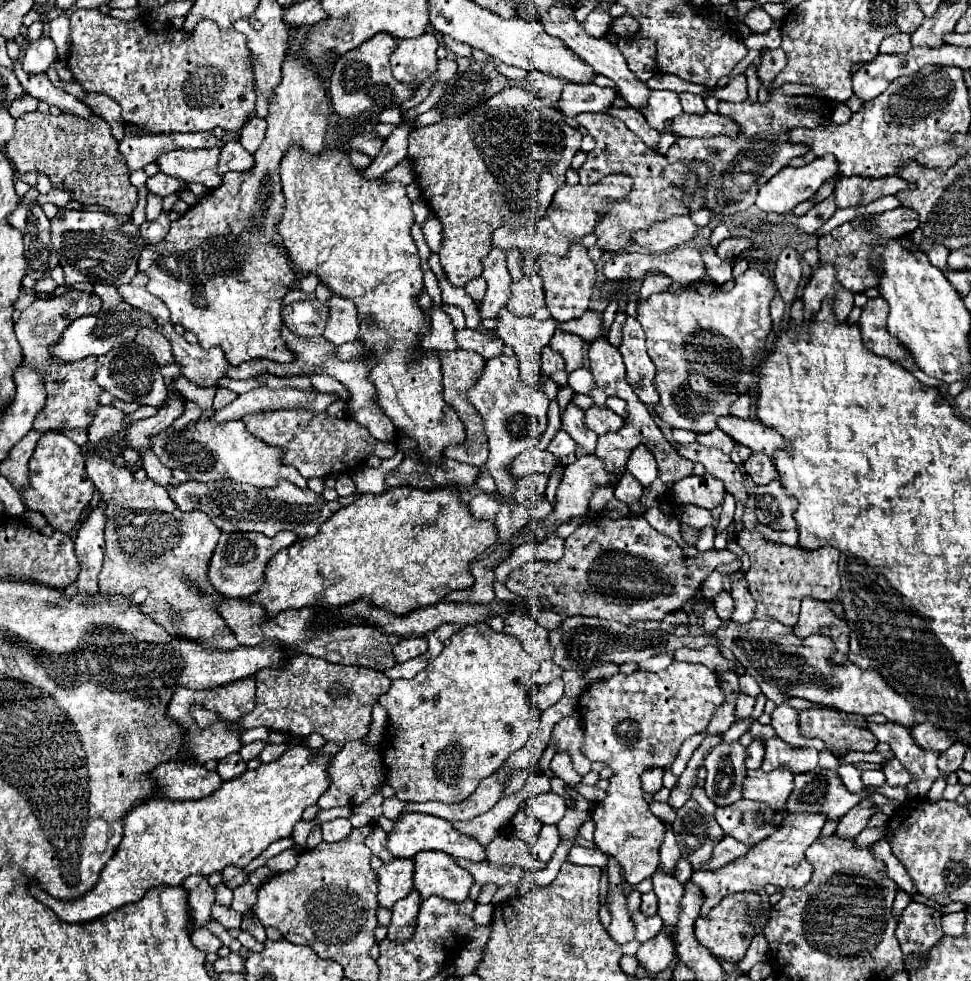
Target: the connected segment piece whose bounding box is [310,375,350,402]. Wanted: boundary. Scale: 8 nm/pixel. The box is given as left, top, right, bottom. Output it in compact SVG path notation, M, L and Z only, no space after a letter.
M313 375L310 378L310 382L312 382L313 386L317 390L320 390L320 392L338 392L344 402L350 400L350 392L346 390L346 386L342 386L342 384L340 384L336 378L332 378L332 376Z

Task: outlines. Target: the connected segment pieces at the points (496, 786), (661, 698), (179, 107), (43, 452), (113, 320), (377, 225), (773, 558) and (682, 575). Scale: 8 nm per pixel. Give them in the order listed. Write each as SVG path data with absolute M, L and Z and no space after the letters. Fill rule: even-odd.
M504 768L504 772L488 776L488 780L480 782L480 788L476 792L460 802L460 804L442 804L442 802L422 802L422 804L406 804L404 812L424 812L424 814L434 814L444 820L472 820L474 816L480 816L488 812L498 800L500 792L504 792L504 780L512 776L512 768Z
M672 662L666 670L660 670L656 674L636 670L626 676L618 672L608 680L594 682L578 700L578 714L582 716L584 726L584 744L580 752L588 760L600 760L614 770L606 798L596 804L591 816L595 823L594 842L602 852L608 852L620 862L624 870L624 880L630 886L642 882L644 878L650 878L656 872L660 860L660 846L666 832L664 824L650 812L648 802L640 794L640 774L648 766L672 766L682 742L692 734L706 730L716 706L722 704L722 700L724 694L720 690L716 672L702 664L686 662Z
M74 10L70 16L70 28L72 28L72 42L70 42L70 52L68 52L68 68L74 74L74 80L80 82L80 86L86 92L98 92L98 94L106 94L112 100L116 100L122 106L122 120L134 130L134 132L196 132L196 130L212 130L216 126L236 132L240 130L248 118L252 116L252 112L256 110L256 78L254 78L254 66L250 62L250 50L248 50L248 42L244 40L244 34L240 34L238 30L220 30L216 28L216 24L212 24L212 20L204 20L200 24L196 24L194 32L184 32L184 30L176 30L170 22L158 22L156 18L152 18L152 14L140 14L136 20L116 20L110 18L106 14L102 14L100 10Z
M46 432L40 438L36 452L32 454L28 464L30 484L28 488L20 488L20 496L26 510L40 512L54 530L72 534L76 524L82 520L84 510L90 506L94 494L94 484L86 474L84 462L86 458L82 454L82 448L74 444L68 436L60 432Z
M118 304L110 310L102 310L98 312L96 316L82 316L82 318L76 318L60 336L60 340L52 346L48 346L48 354L54 358L54 360L60 360L60 362L76 362L76 360L82 360L82 358L88 358L88 356L102 356L106 352L110 352L114 346L120 346L120 344L126 344L126 342L134 342L136 338L136 332L142 328L142 326L148 326L152 324L154 318L150 314L146 314L144 310L138 310L138 308L132 308L130 304Z
M292 144L280 164L282 188L286 196L286 208L278 234L284 240L284 246L294 262L294 268L300 274L314 274L324 282L334 294L348 298L358 308L360 320L360 338L366 346L364 360L376 358L378 364L370 372L370 382L376 386L378 404L394 426L416 440L416 448L410 452L420 452L426 460L440 462L442 450L448 444L458 444L464 440L464 424L452 408L442 398L442 370L438 352L418 350L418 342L428 334L430 324L424 320L424 312L418 308L418 294L424 288L424 274L420 268L418 248L410 236L414 224L414 214L410 208L410 198L406 196L406 186L400 182L386 180L368 180L362 170L350 164L348 152L340 148L324 148L320 154L310 154L308 150ZM372 318L374 324L366 320ZM422 354L416 364L410 364L410 356Z
M742 530L738 534L738 546L750 556L750 570L746 574L750 594L756 600L756 618L772 618L784 626L796 626L796 606L802 598L812 596L826 602L832 602L834 612L838 614L840 604L836 604L840 594L840 576L838 576L838 556L836 548L824 546L814 552L804 552L800 546L784 546L764 538L760 530ZM780 592L782 592L782 610L780 610Z
M596 516L584 522L582 526L572 532L564 542L564 556L558 562L550 560L538 560L538 562L526 562L524 566L510 572L510 576L522 584L528 586L530 592L536 596L548 598L554 612L560 612L562 616L596 616L604 620L616 620L622 624L630 622L660 622L666 614L676 612L684 606L686 600L694 596L698 586L714 572L716 566L734 562L736 554L730 550L710 550L704 554L698 554L696 558L680 556L680 546L670 537L656 532L646 518L642 516L624 516L620 520L612 520L606 516Z

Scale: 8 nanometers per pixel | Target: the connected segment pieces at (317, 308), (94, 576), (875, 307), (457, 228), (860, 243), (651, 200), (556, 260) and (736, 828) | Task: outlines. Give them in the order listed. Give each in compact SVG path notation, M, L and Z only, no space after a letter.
M300 300L282 308L282 322L290 332L304 338L322 336L328 322L328 306L316 300Z
M100 502L92 514L84 520L76 534L76 554L80 560L80 574L70 584L64 594L74 596L78 592L84 594L96 594L98 592L98 574L102 568L102 556L104 556L104 528L106 528L106 518L104 518L104 502Z
M878 296L878 298L872 298L866 302L866 306L862 308L862 316L860 316L860 330L862 330L864 346L878 356L886 356L892 362L898 362L908 372L912 372L922 384L940 388L942 382L920 372L920 368L916 368L916 362L912 360L912 356L908 356L908 350L900 344L900 340L896 340L896 336L892 336L886 330L886 318L888 318L886 300L882 300Z
M516 86L504 88L504 92L498 92L492 100L486 100L480 108L472 108L472 112L464 116L450 116L438 124L416 128L410 134L408 158L424 202L442 222L444 244L440 250L440 264L452 286L466 286L468 280L482 274L482 260L492 250L492 232L496 228L524 226L544 216L554 192L566 182L564 174L580 142L582 134L566 124L564 114L556 106L544 104L536 98L536 92Z
M904 206L894 208L890 212L884 212L884 214L874 214L868 218L854 218L850 222L844 222L842 226L834 228L832 232L824 234L818 240L820 260L832 262L836 268L838 280L844 284L844 288L858 294L858 292L864 292L868 288L876 288L876 272L872 272L870 262L868 262L872 242L884 244L886 240L892 240L892 238L906 234L906 232L912 232L916 228L918 228L916 212L912 212L912 208L904 208Z
M584 112L576 120L596 140L596 148L586 154L588 160L584 162L584 166L578 172L580 174L580 184L594 184L602 176L608 176L612 172L626 172L634 180L632 192L624 200L608 204L608 208L604 210L602 220L596 224L596 230L594 230L596 238L598 238L596 244L602 250L618 252L618 250L626 248L626 244L630 242L632 230L648 230L654 222L658 222L662 218L686 216L686 214L698 212L702 208L704 194L686 196L680 190L680 186L688 178L688 172L694 168L692 164L684 164L684 162L670 164L666 160L666 156L662 156L658 152L652 152L650 148L644 148L642 140L636 140L636 134L628 132L628 128L624 128L622 120L612 118L604 112L598 112L598 114Z
M572 240L570 250L564 256L556 254L540 254L540 256L528 256L528 252L522 252L522 272L524 276L540 276L546 296L546 308L550 310L552 318L558 322L580 318L588 310L590 296L596 286L596 266L590 260L586 248L580 240Z
M744 798L734 804L716 808L714 816L728 836L732 836L748 846L762 842L776 830L772 826L774 812L768 814L766 804L760 804L760 802L756 804L756 802L744 800Z

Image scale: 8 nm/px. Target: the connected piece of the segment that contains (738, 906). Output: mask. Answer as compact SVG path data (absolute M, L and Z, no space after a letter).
M740 892L740 894L726 896L716 908L708 912L708 916L696 918L694 922L696 938L714 956L720 956L726 962L738 962L746 954L752 938L762 932L766 920L770 918L770 914L762 914L762 912L764 912L762 898L754 892Z

